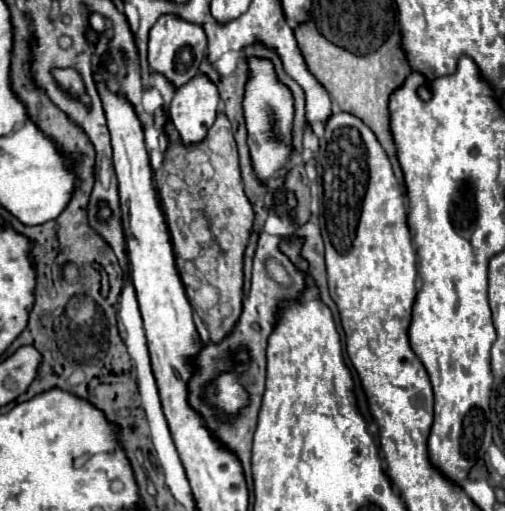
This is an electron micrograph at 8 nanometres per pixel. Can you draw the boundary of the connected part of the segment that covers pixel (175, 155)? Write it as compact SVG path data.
M217 113L217 119L213 127L209 129L207 137L201 143L193 143L193 145L183 143L171 119L167 119L167 123L163 125L163 131L169 137L169 145L161 163L161 169L163 169L161 201L167 215L167 225L173 237L177 269L181 273L191 305L197 309L203 325L209 331L209 339L213 343L221 343L237 325L241 309L243 309L243 253L249 243L249 235L253 227L253 209L249 199L243 193L237 145L231 133L231 123L225 117L225 113Z

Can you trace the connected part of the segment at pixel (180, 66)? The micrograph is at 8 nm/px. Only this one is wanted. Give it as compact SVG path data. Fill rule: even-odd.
M173 13L161 15L149 31L149 65L153 71L163 73L169 81L173 81L175 87L181 87L181 83L187 83L189 79L193 79L193 75L197 75L199 63L205 57L205 49L207 37L203 27L187 23Z

